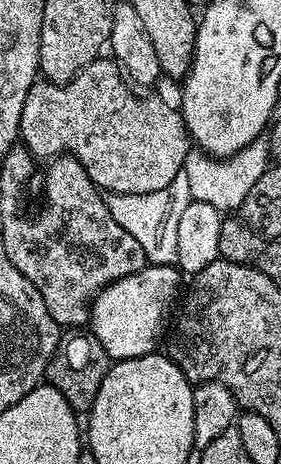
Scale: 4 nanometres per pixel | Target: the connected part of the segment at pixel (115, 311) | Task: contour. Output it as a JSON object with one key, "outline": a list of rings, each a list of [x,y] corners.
{"outline":[[[147,265],[142,271],[108,283],[98,293],[91,312],[91,333],[99,345],[103,345],[110,360],[134,359],[140,355],[152,355],[158,350],[157,342],[160,339],[162,342],[167,331],[165,318],[169,310],[170,315],[174,310],[182,287],[183,275],[176,266]]]}

